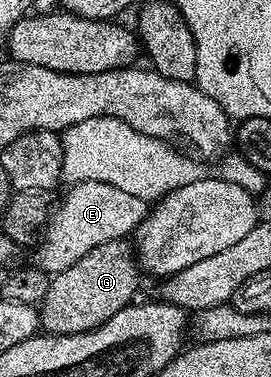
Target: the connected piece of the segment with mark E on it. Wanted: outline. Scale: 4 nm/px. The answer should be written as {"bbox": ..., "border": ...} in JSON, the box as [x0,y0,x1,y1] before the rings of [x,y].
{"bbox":[34,182,149,274],"border":[[[107,182],[72,184],[66,190],[63,201],[54,205],[51,219],[34,249],[34,263],[48,274],[69,270],[77,258],[85,258],[89,250],[97,250],[97,246],[105,246],[105,242],[130,237],[149,211],[148,201],[117,190],[117,186]]]}

